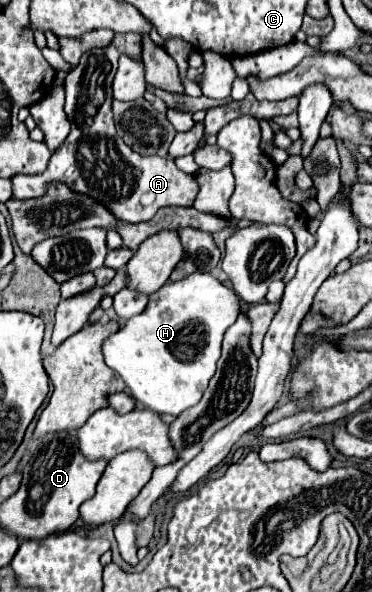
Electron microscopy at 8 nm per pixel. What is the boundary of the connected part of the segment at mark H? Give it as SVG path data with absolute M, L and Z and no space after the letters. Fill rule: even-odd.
M196 272L180 282L168 282L158 292L150 294L150 302L142 314L126 320L116 334L104 340L102 344L104 362L126 382L130 394L146 408L158 414L178 416L186 408L200 402L204 390L208 388L210 378L214 376L224 332L228 330L228 326L232 326L232 322L236 322L238 314L240 314L240 298L236 296L234 290L224 286L212 274Z

